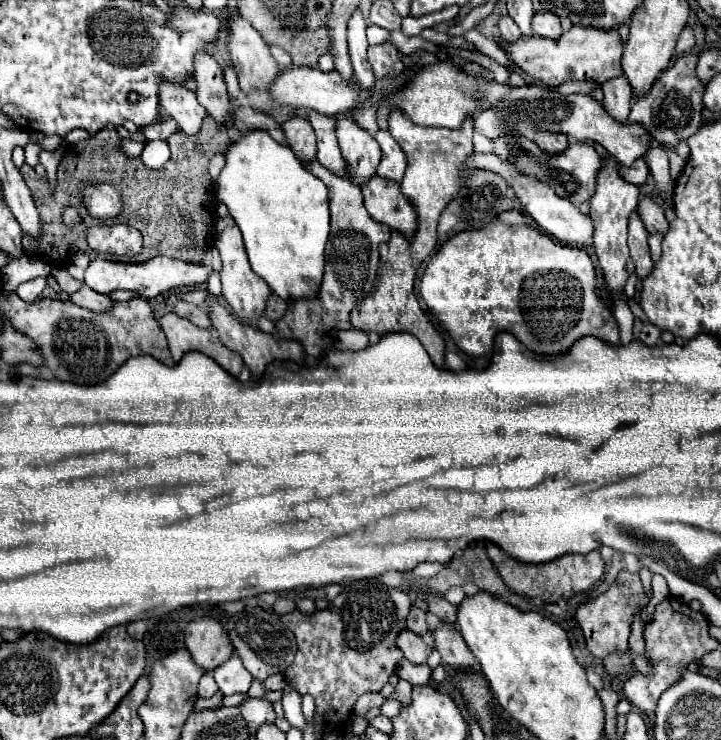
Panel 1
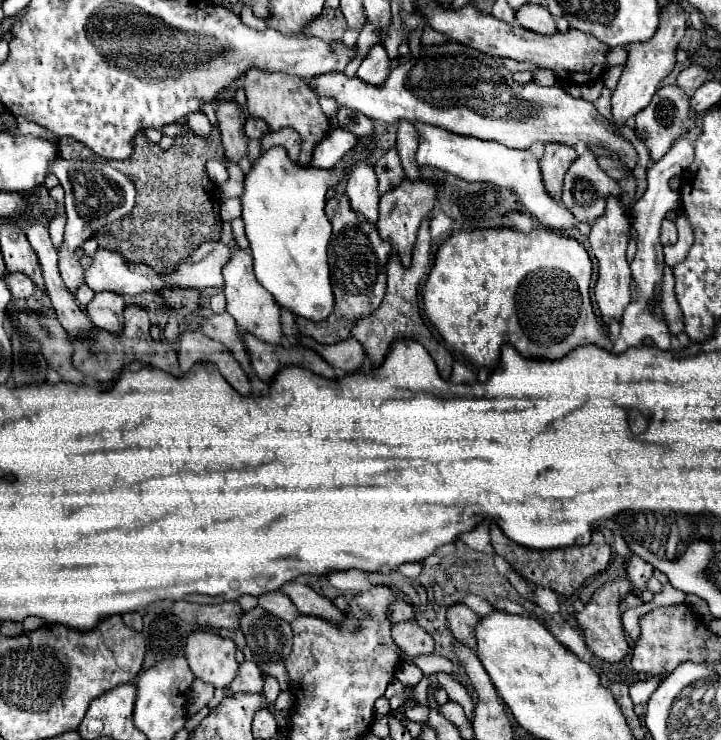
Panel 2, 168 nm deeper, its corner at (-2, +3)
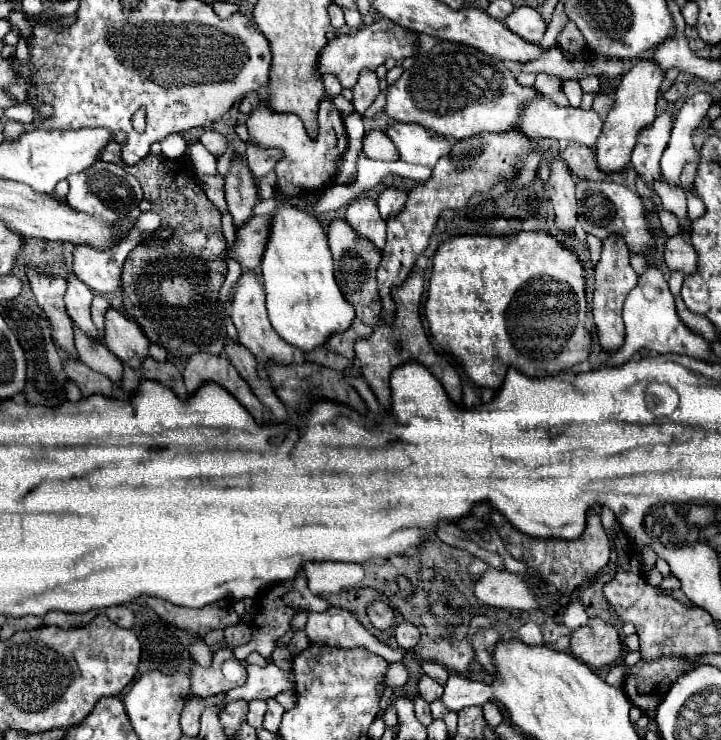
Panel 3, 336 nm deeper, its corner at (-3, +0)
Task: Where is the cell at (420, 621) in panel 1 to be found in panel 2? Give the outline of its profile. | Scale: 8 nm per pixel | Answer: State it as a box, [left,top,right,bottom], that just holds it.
[387,600,415,624]

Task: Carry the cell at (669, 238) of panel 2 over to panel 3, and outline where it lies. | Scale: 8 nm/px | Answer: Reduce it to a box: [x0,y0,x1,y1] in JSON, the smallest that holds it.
[664,233,696,275]

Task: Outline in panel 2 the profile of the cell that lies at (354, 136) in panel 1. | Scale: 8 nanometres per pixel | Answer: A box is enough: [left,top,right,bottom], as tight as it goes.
[345,162,379,224]

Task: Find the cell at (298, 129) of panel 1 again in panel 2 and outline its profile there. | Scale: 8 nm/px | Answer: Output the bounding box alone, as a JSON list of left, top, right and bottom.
[261,128,301,162]

